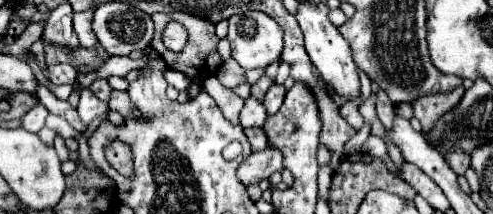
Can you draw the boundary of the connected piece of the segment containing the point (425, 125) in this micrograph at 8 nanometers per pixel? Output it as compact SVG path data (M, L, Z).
M458 87L450 93L426 95L426 97L420 97L416 101L412 101L414 117L422 123L422 131L424 133L432 131L432 127L436 125L436 119L440 119L440 115L448 113L450 109L454 109L456 103L460 103L462 95L464 95L464 87Z

